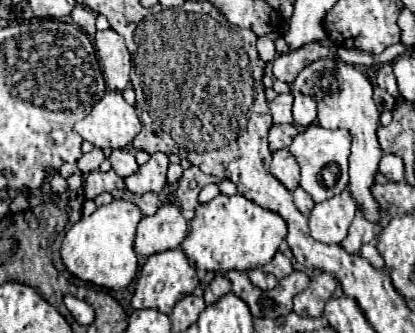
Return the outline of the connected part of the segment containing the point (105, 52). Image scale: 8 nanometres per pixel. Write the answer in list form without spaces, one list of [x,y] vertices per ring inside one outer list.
[[[103,30],[95,34],[95,54],[105,74],[109,90],[125,90],[131,72],[131,54],[125,40],[115,30]]]

